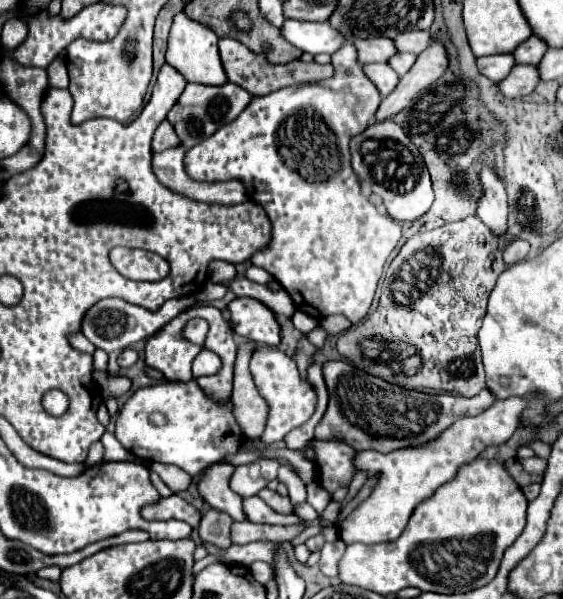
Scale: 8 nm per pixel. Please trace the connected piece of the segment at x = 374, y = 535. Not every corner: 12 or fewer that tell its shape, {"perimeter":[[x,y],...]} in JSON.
{"perimeter":[[526,398],[498,400],[426,444],[358,452],[380,468],[340,524],[344,544],[396,540],[462,464],[514,434]]}

